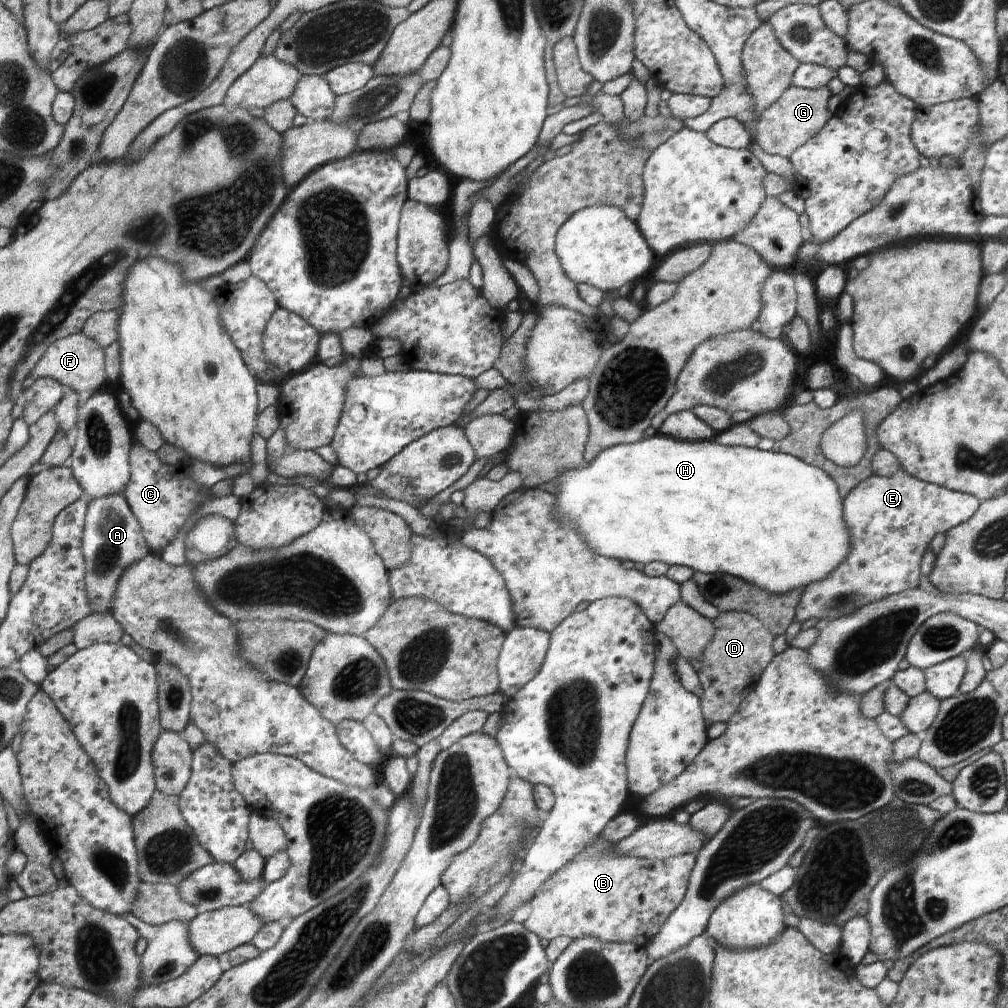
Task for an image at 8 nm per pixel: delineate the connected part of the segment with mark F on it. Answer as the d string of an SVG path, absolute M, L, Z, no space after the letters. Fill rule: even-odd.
M76 333L66 338L58 339L48 349L43 358L34 368L34 379L38 377L50 377L64 385L68 390L92 395L106 380L104 374L105 352L94 340L84 333Z

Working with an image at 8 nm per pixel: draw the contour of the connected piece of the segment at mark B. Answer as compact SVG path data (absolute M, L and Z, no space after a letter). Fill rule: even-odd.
M600 836L594 845L586 847L580 855L545 880L537 894L529 900L530 915L522 924L550 941L562 935L572 940L591 936L605 943L634 943L646 948L685 898L697 855L696 852L688 852L664 860L621 857L613 852L613 844L602 841Z

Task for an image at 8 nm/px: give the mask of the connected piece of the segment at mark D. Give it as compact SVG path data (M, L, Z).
M742 611L720 613L713 620L713 624L716 626L714 640L710 642L700 658L701 670L697 673L703 688L702 712L705 714L707 725L729 721L732 714L748 698L749 692L757 687L765 668L776 658L781 644L789 646L801 631L802 623L797 620L793 621L786 628L781 641L750 613Z

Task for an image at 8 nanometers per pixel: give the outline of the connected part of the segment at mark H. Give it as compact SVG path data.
M656 432L652 437L640 439L637 443L622 443L607 448L589 465L584 462L577 469L567 471L562 477L556 478L556 481L559 482L561 492L556 496L556 513L564 515L597 553L619 561L632 560L640 564L660 561L668 566L682 565L701 573L734 575L759 589L784 595L797 588L805 589L814 583L820 583L836 571L851 552L851 532L844 517L844 500L838 484L824 469L786 453L763 451L742 445L726 446L715 440L704 442L680 440Z

